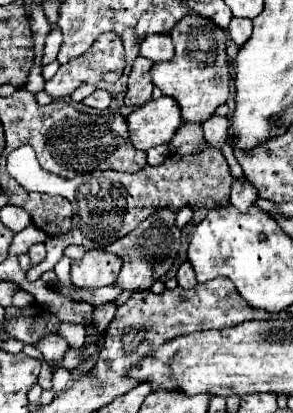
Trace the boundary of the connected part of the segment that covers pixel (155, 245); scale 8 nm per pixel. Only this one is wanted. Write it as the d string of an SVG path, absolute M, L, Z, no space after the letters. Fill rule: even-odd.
M156 209L132 233L128 233L126 237L108 245L106 251L112 251L124 259L124 265L122 265L116 285L120 285L122 289L128 289L128 291L150 289L150 285L154 281L162 279L168 273L168 269L172 267L176 253L180 249L180 235L182 235L182 231L176 227L174 209Z

